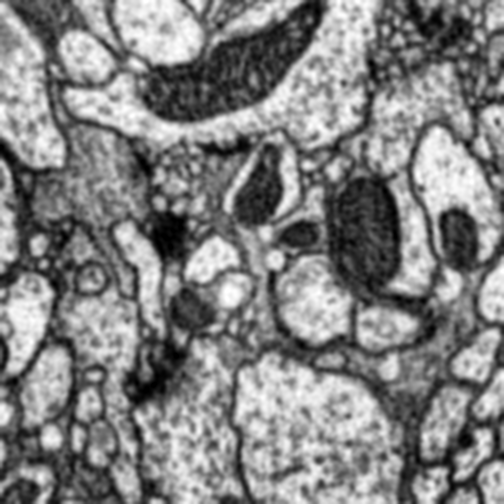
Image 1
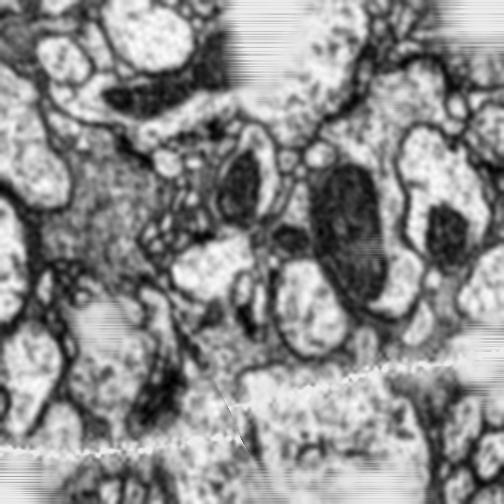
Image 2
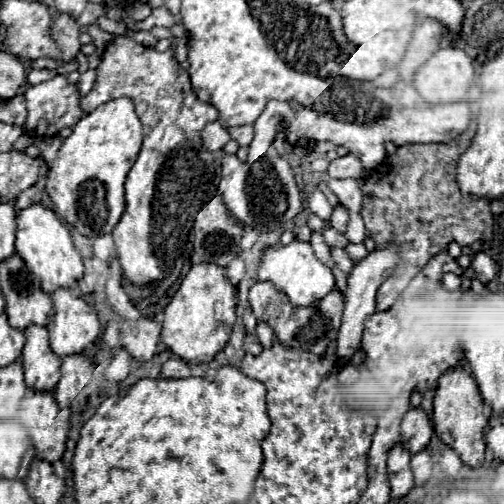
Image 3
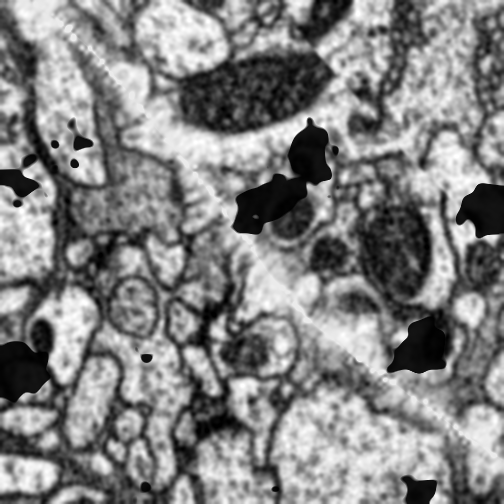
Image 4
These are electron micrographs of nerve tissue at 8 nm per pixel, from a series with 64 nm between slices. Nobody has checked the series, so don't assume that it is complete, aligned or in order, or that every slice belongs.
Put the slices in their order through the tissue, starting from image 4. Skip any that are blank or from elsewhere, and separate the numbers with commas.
4, 1, 3, 2

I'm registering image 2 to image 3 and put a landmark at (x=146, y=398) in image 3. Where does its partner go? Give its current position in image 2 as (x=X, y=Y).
(x=372, y=393)

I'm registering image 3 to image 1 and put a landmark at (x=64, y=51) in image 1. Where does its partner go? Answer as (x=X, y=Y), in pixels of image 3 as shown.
(x=462, y=76)

